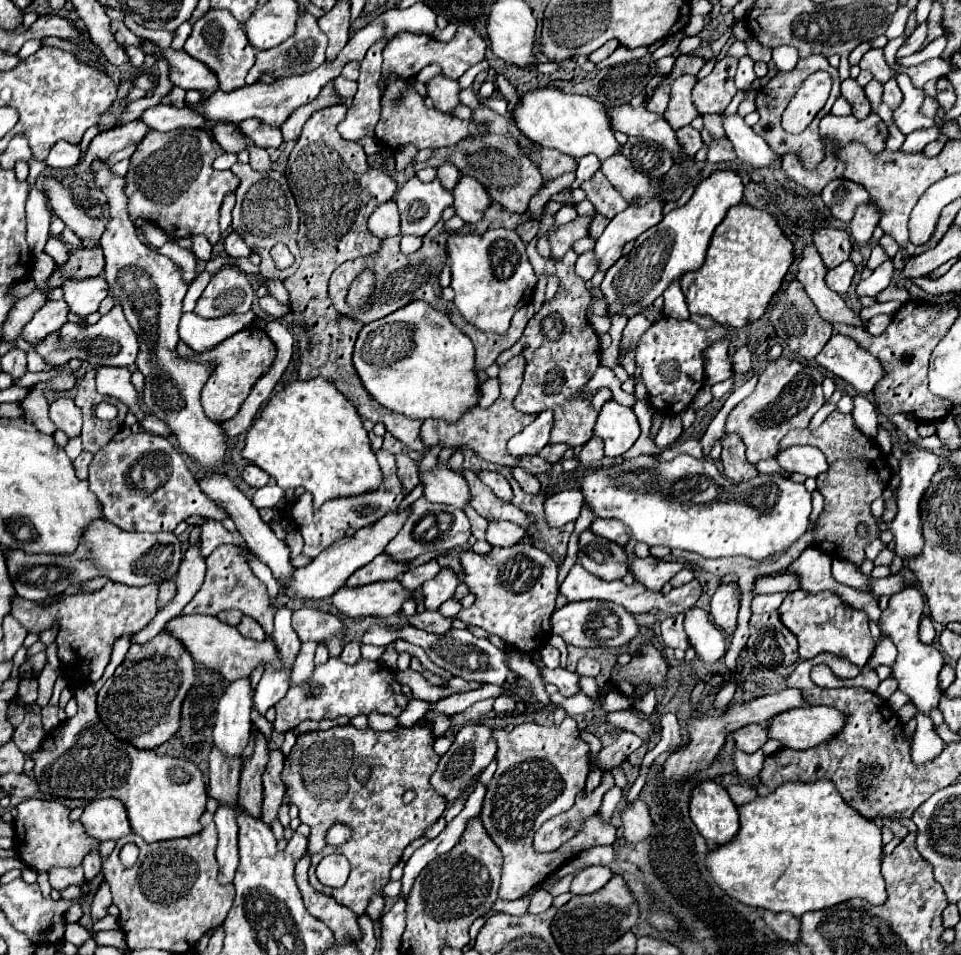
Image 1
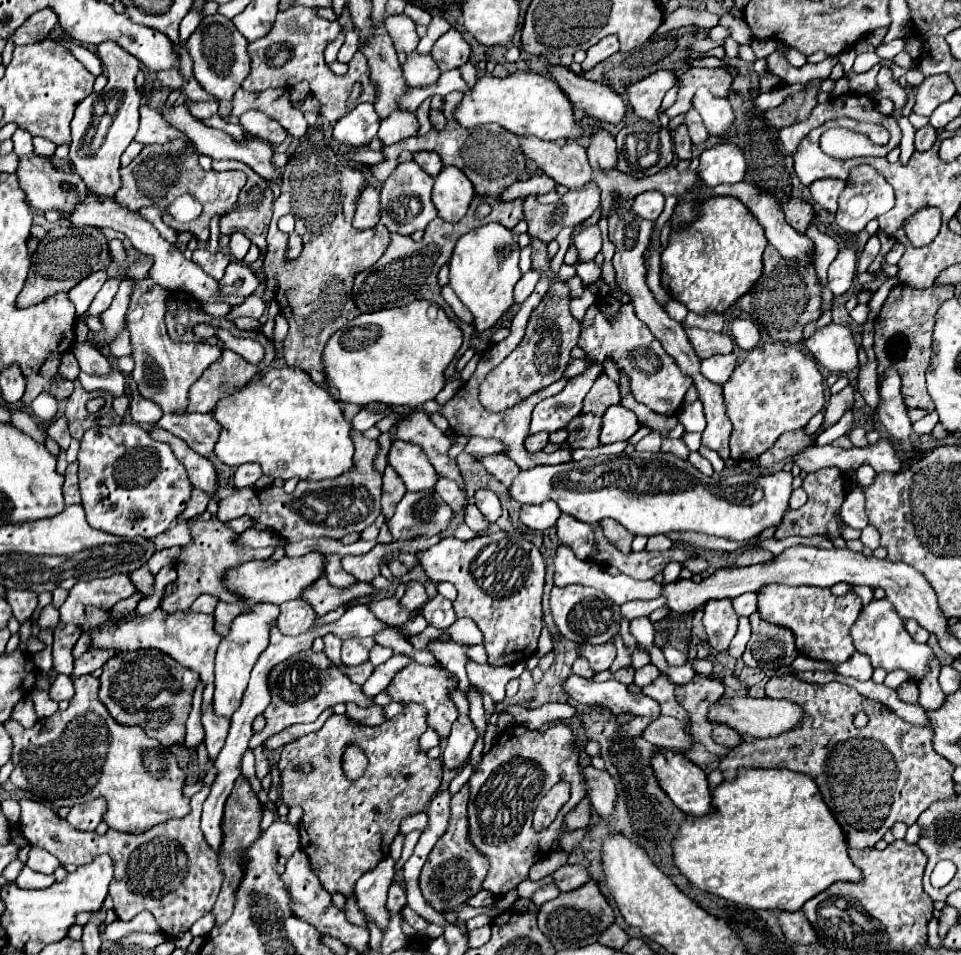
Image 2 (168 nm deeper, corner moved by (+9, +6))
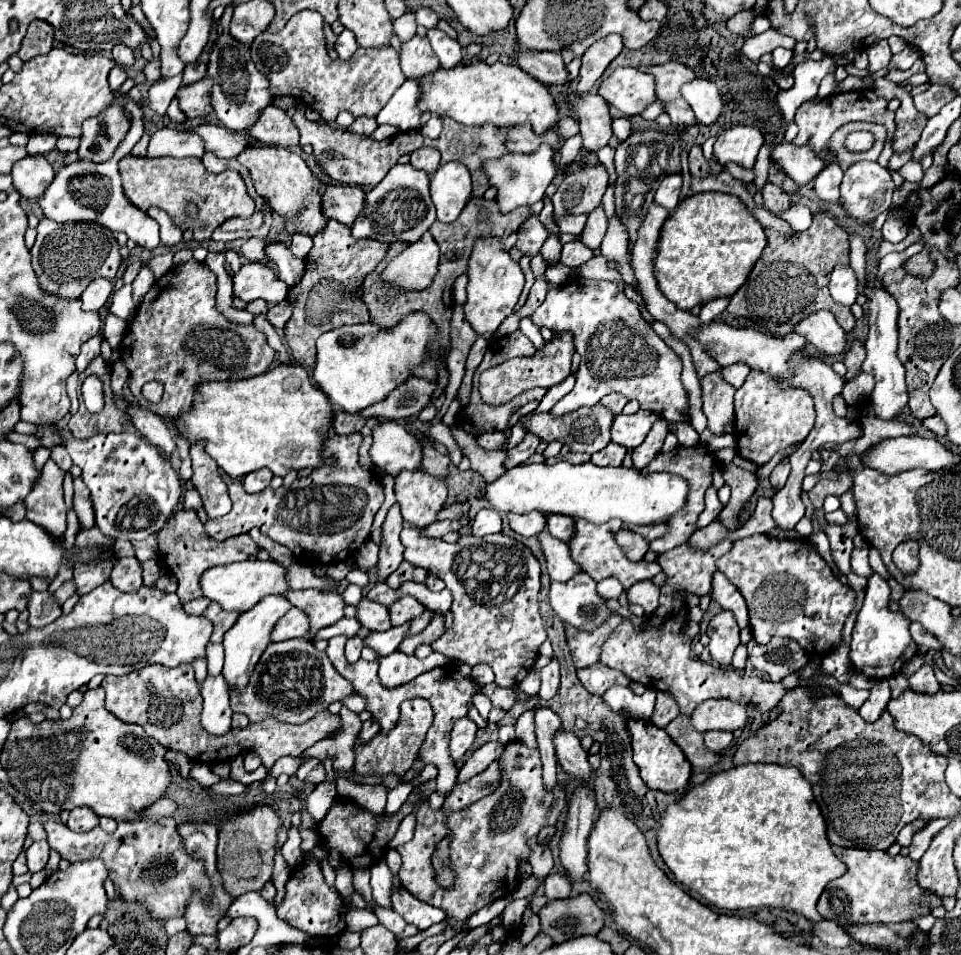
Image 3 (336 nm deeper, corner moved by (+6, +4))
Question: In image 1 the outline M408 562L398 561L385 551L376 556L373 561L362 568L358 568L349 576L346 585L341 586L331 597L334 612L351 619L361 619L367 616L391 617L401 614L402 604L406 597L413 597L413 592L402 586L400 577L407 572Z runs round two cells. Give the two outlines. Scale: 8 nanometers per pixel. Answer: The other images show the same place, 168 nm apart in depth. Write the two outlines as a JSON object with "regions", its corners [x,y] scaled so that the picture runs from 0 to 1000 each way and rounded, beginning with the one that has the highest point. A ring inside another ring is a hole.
{"regions":[[[[400,577],[391,582],[386,590],[369,597],[361,606],[360,613],[371,615],[395,608],[416,606],[417,602],[424,599],[424,590],[409,585]]],[[[416,606],[395,608],[379,614],[355,614],[344,625],[348,641],[365,648],[382,645],[407,646],[417,643],[422,625],[430,625],[430,620],[418,614]]]]}

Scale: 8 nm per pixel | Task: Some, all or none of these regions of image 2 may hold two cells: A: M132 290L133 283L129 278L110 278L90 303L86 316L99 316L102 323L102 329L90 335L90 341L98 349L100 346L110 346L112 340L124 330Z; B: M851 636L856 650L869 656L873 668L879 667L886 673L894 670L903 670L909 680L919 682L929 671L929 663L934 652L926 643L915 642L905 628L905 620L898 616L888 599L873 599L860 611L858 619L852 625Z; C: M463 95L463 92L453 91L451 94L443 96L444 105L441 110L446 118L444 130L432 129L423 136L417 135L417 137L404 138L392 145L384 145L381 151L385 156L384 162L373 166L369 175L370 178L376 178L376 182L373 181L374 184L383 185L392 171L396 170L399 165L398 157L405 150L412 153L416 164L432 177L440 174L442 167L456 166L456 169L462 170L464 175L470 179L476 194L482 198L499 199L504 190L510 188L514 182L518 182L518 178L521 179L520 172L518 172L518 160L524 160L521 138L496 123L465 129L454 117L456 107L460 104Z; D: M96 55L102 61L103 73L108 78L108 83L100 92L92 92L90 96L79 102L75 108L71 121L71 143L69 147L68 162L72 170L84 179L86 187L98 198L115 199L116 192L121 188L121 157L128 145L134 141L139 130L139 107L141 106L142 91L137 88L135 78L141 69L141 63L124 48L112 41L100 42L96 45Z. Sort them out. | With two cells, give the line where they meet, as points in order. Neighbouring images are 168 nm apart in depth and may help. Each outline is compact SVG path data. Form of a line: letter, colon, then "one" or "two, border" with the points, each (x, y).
A: two, border (120, 279), (109, 306), (98, 315)
B: one
C: two, border (413, 154), (416, 151), (422, 150), (433, 151), (440, 158), (443, 166)
D: one

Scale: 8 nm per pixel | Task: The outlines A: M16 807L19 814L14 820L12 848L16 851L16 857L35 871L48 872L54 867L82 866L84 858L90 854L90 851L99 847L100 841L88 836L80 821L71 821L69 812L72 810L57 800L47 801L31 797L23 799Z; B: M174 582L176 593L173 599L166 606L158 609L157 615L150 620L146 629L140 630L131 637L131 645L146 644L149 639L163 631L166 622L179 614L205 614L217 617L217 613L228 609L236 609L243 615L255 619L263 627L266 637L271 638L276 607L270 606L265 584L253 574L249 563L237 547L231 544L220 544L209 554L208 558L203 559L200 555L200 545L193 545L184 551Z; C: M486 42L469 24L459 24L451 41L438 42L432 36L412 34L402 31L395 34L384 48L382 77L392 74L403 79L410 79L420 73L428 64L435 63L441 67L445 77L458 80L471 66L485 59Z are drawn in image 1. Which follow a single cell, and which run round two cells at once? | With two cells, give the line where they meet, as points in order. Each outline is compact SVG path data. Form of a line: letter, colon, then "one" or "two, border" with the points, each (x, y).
A: one
B: two, border (205, 559), (203, 581), (182, 608), (182, 613)
C: one

